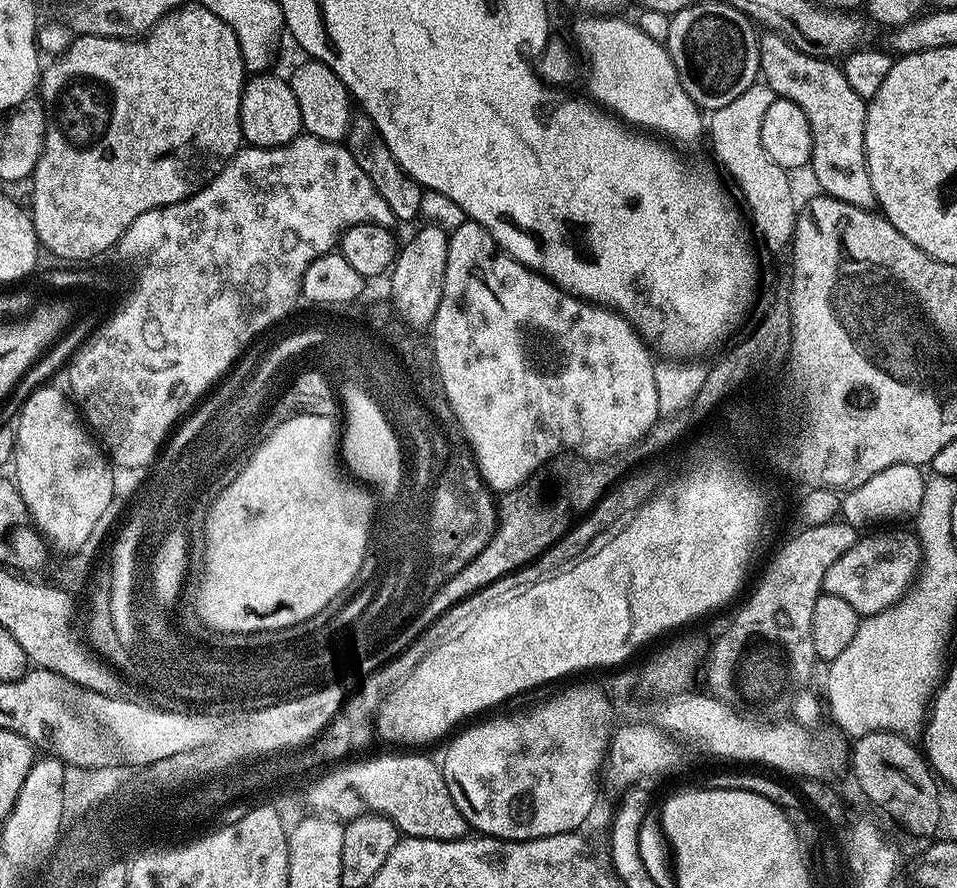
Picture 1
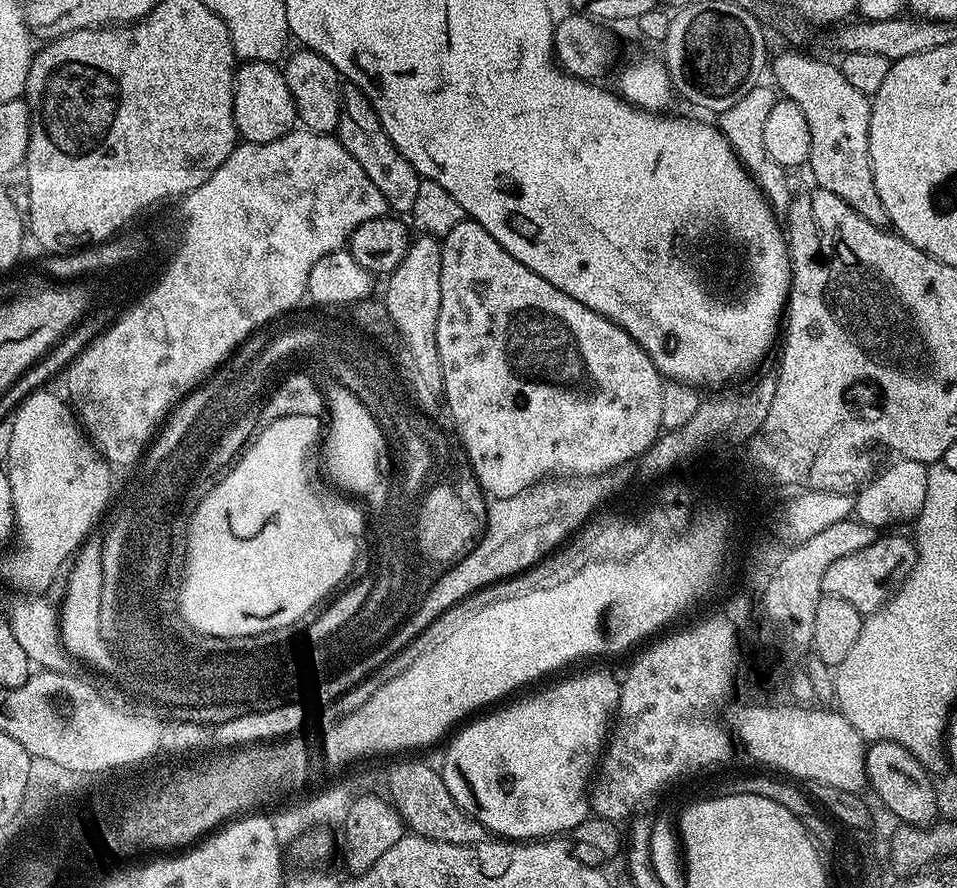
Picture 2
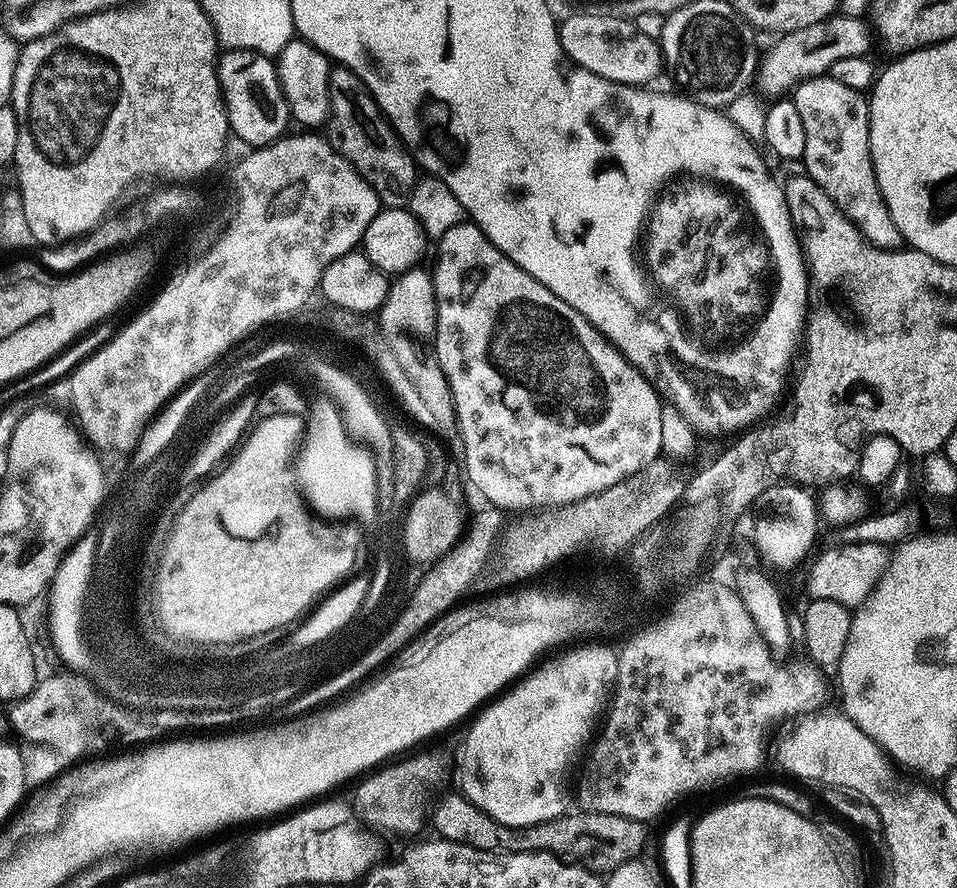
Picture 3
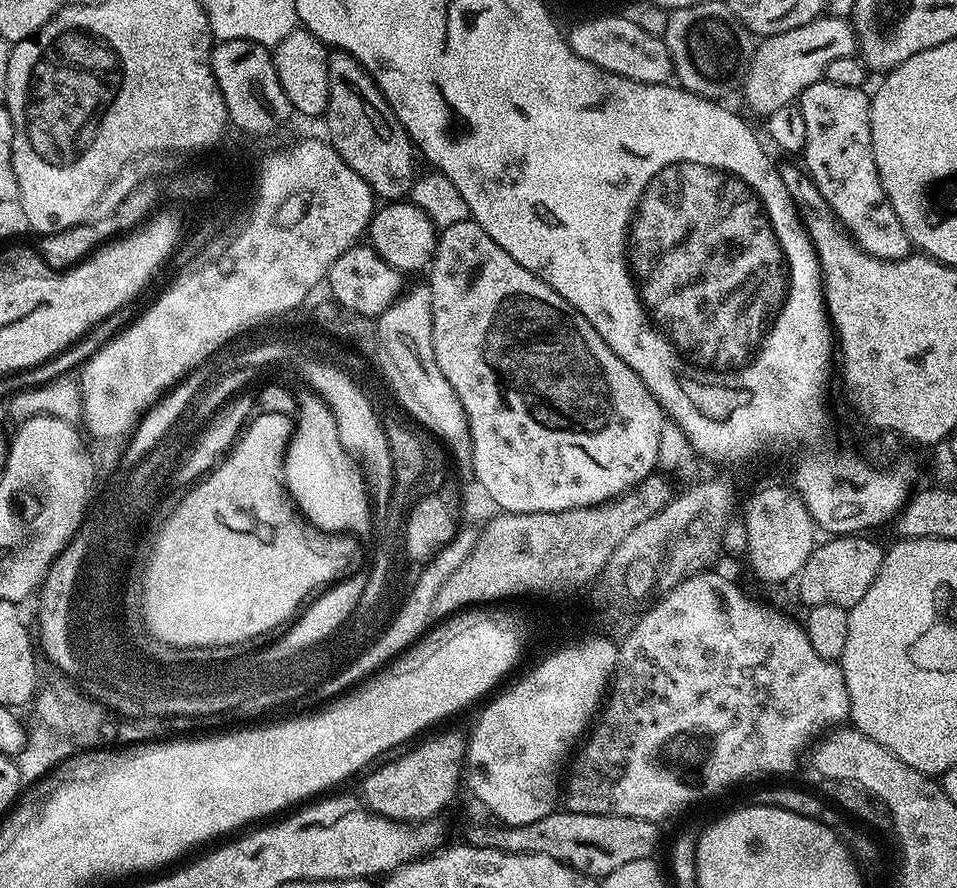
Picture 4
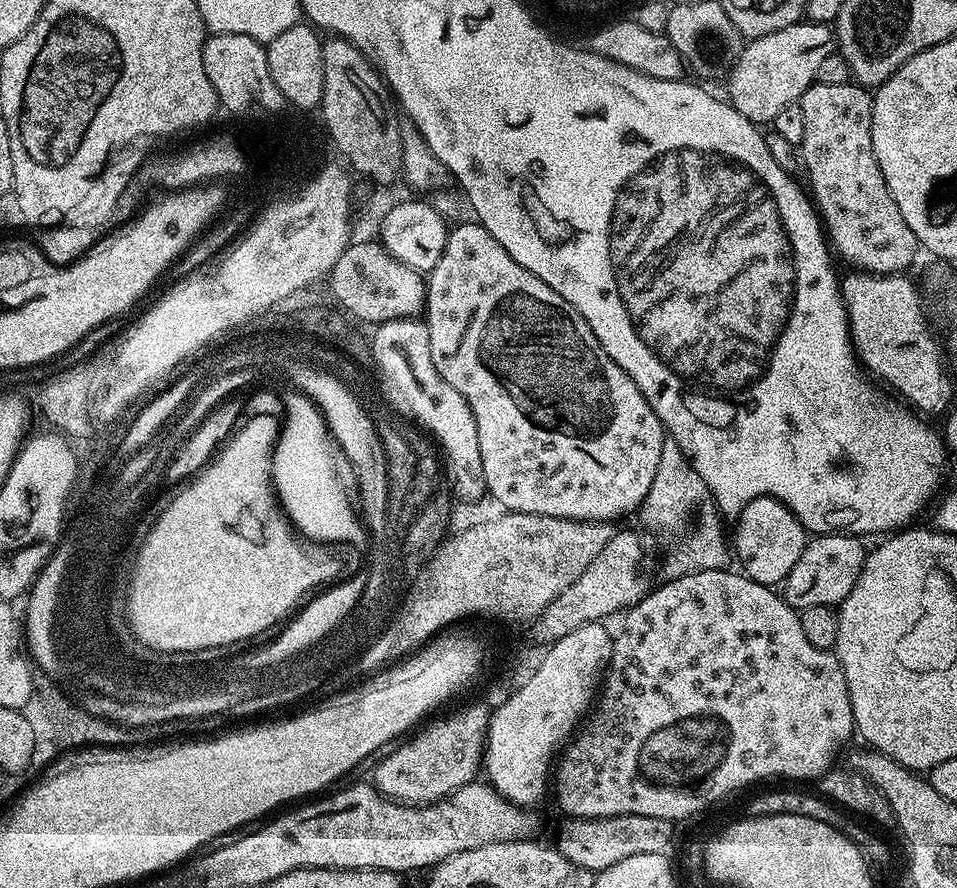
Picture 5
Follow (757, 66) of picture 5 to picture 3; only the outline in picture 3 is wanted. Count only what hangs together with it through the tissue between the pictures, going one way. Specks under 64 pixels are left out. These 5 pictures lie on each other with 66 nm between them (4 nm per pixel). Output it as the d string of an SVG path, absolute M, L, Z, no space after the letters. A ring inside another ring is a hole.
M833 14L822 22L814 22L814 26L802 26L793 32L783 33L777 39L780 41L769 52L763 53L758 65L758 84L768 92L784 94L801 80L825 75L834 66L834 62L838 62L838 58L868 56L874 32L869 21L868 24L866 21L867 19L858 16Z

